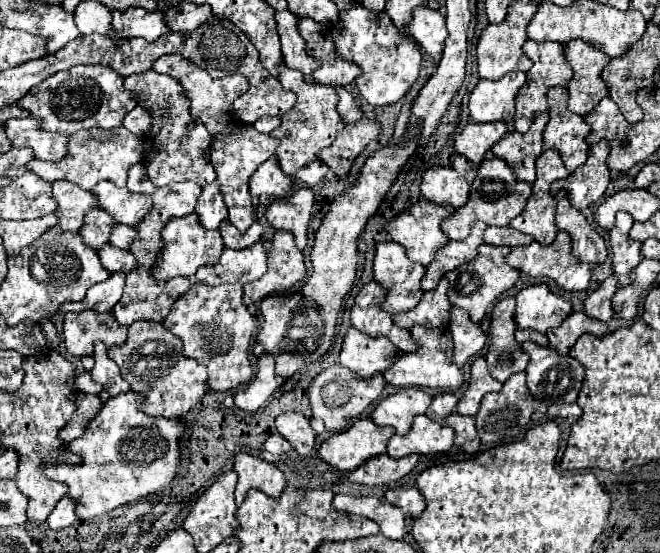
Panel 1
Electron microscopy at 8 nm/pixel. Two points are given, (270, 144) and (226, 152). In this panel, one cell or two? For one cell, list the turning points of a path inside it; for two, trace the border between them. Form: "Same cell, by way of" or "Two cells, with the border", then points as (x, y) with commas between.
Same cell, by way of (246, 135)

